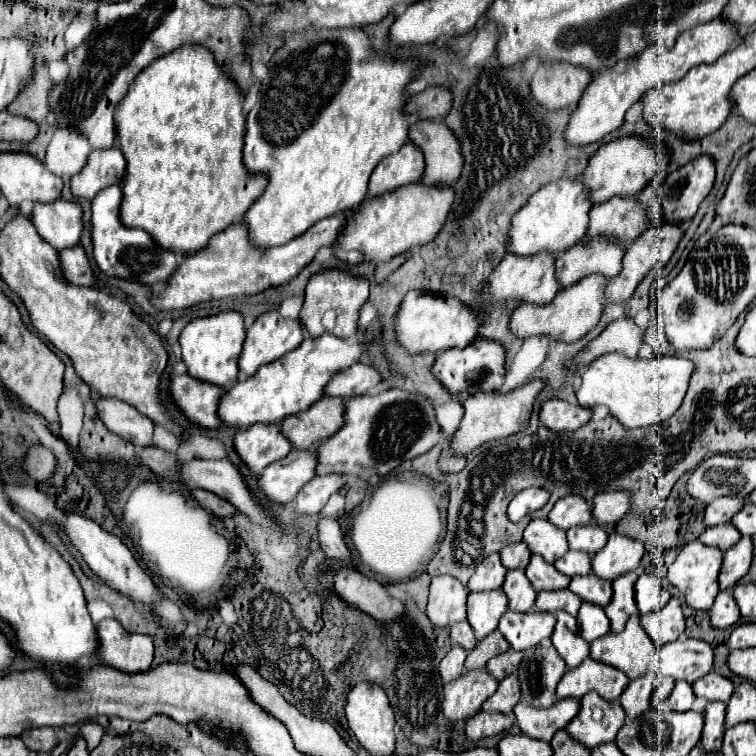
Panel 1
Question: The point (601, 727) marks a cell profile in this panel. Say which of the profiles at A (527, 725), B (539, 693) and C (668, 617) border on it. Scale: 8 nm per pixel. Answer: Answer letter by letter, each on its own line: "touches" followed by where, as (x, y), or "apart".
A: touches (575, 715)
B: apart
C: apart

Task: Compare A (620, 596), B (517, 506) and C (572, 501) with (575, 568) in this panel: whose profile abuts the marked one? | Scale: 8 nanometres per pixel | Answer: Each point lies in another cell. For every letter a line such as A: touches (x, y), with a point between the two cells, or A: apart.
A: apart
B: apart
C: apart

